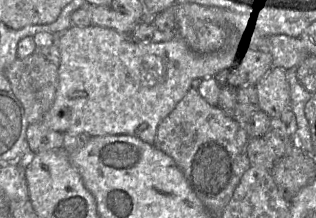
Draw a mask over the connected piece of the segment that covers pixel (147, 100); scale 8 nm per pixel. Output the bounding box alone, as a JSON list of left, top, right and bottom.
[41,25,251,144]

